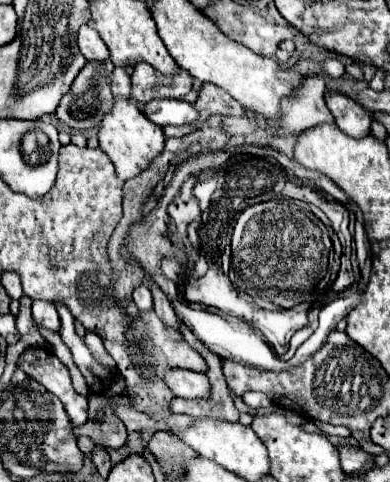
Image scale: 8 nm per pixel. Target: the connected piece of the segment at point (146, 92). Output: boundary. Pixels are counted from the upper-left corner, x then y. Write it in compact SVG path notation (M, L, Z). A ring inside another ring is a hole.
M141 62L135 66L131 76L133 98L135 100L155 100L155 98L181 98L191 90L191 74L181 70L177 76L165 76L153 66Z

